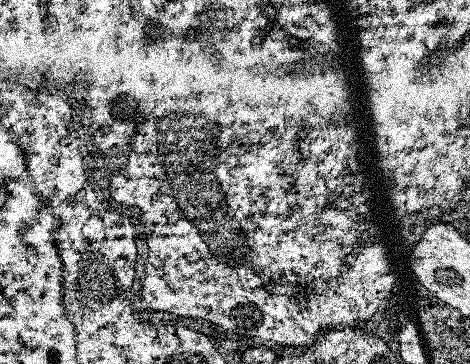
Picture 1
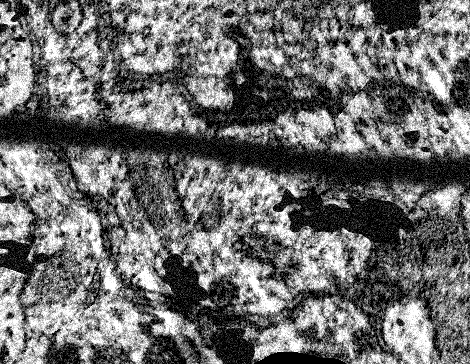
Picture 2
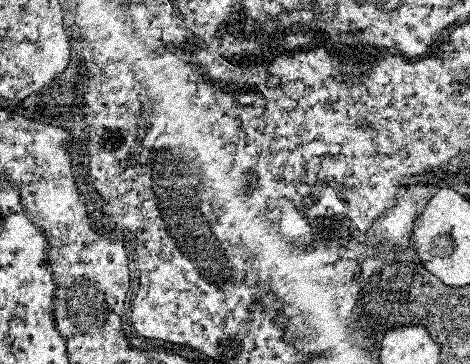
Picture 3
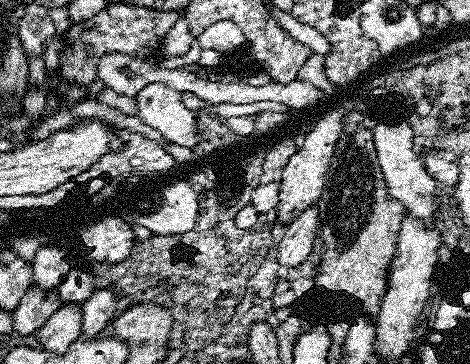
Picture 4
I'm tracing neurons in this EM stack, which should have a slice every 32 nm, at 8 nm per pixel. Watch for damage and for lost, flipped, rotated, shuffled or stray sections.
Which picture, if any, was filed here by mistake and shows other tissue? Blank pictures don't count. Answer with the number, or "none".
4

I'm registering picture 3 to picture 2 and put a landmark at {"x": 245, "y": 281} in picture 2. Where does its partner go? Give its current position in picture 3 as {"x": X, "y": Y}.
{"x": 252, "y": 340}

